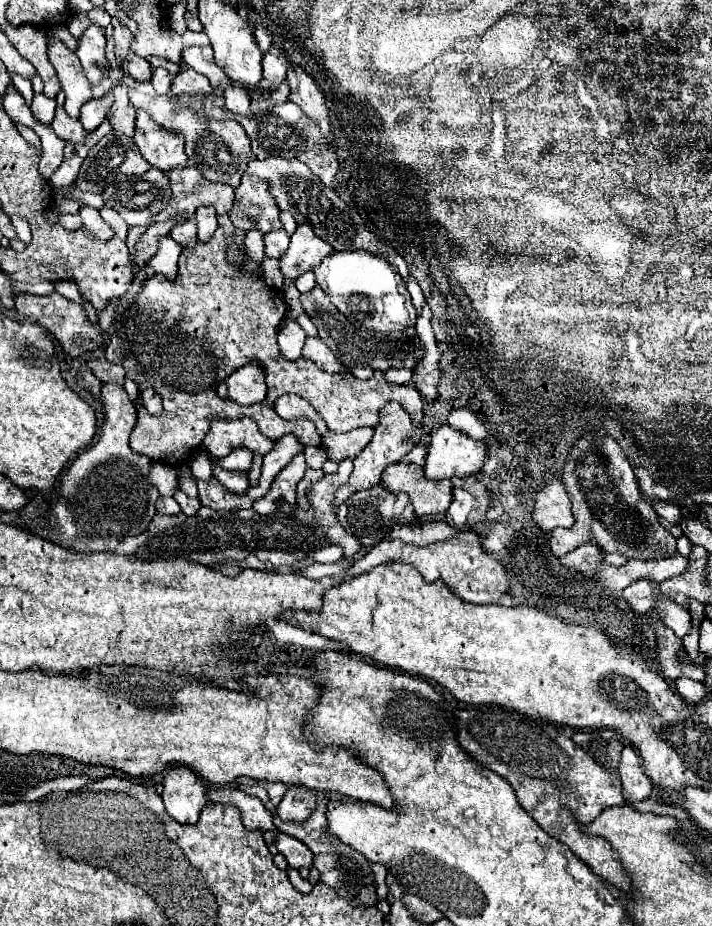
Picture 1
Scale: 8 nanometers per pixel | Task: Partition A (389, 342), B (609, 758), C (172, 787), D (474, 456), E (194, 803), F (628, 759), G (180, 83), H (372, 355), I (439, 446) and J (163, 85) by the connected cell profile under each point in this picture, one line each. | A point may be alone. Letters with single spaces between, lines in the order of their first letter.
A H
B
C E
D I
F
G
J

